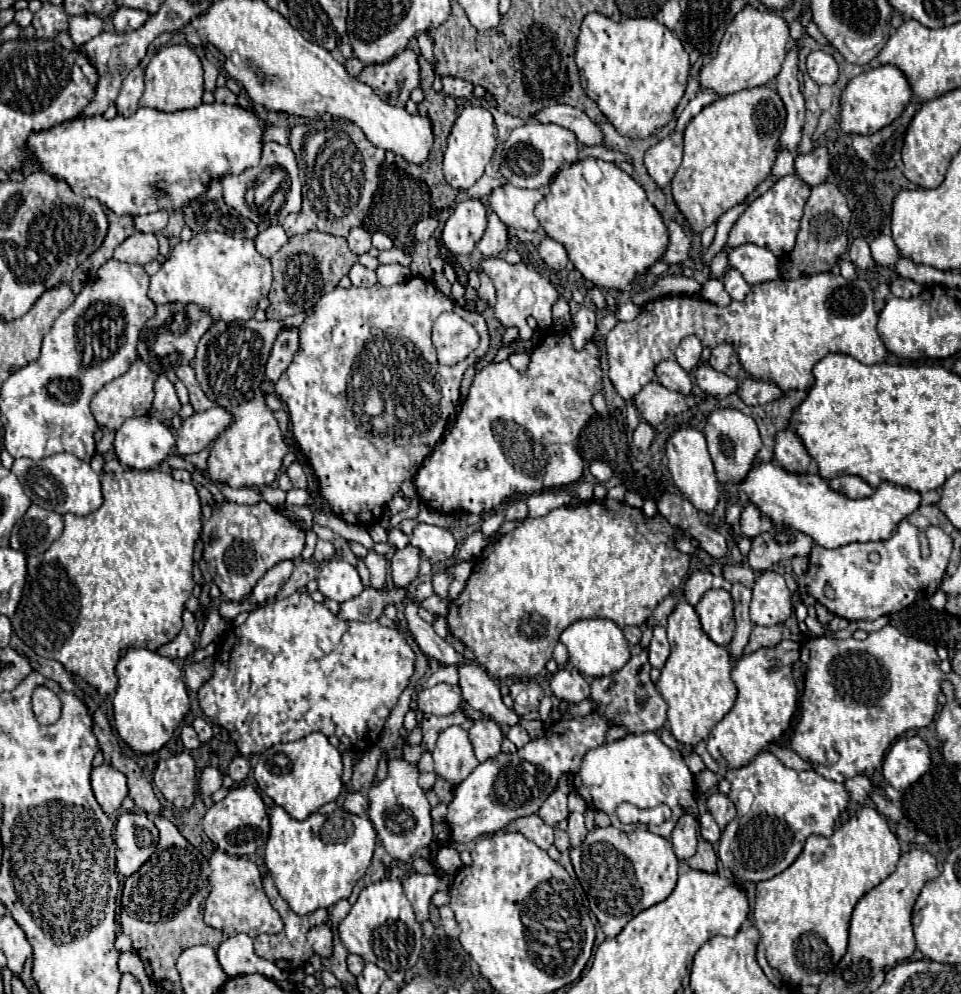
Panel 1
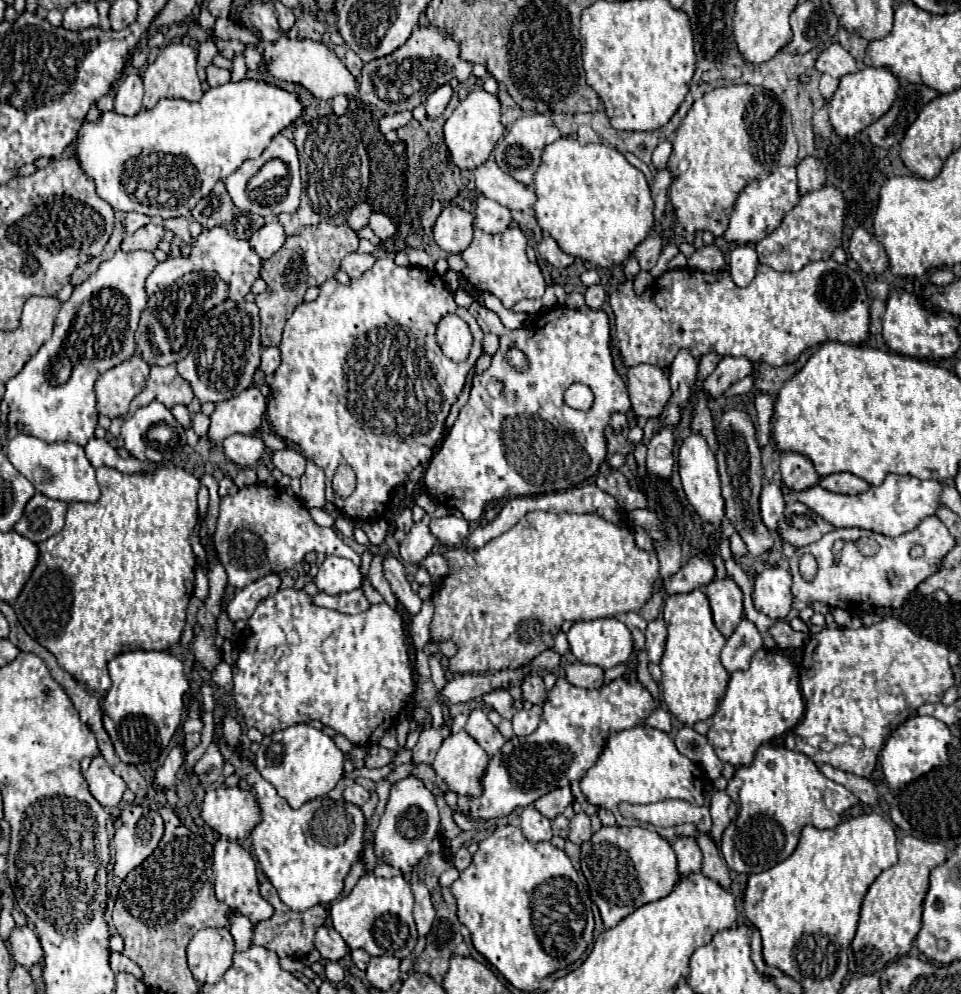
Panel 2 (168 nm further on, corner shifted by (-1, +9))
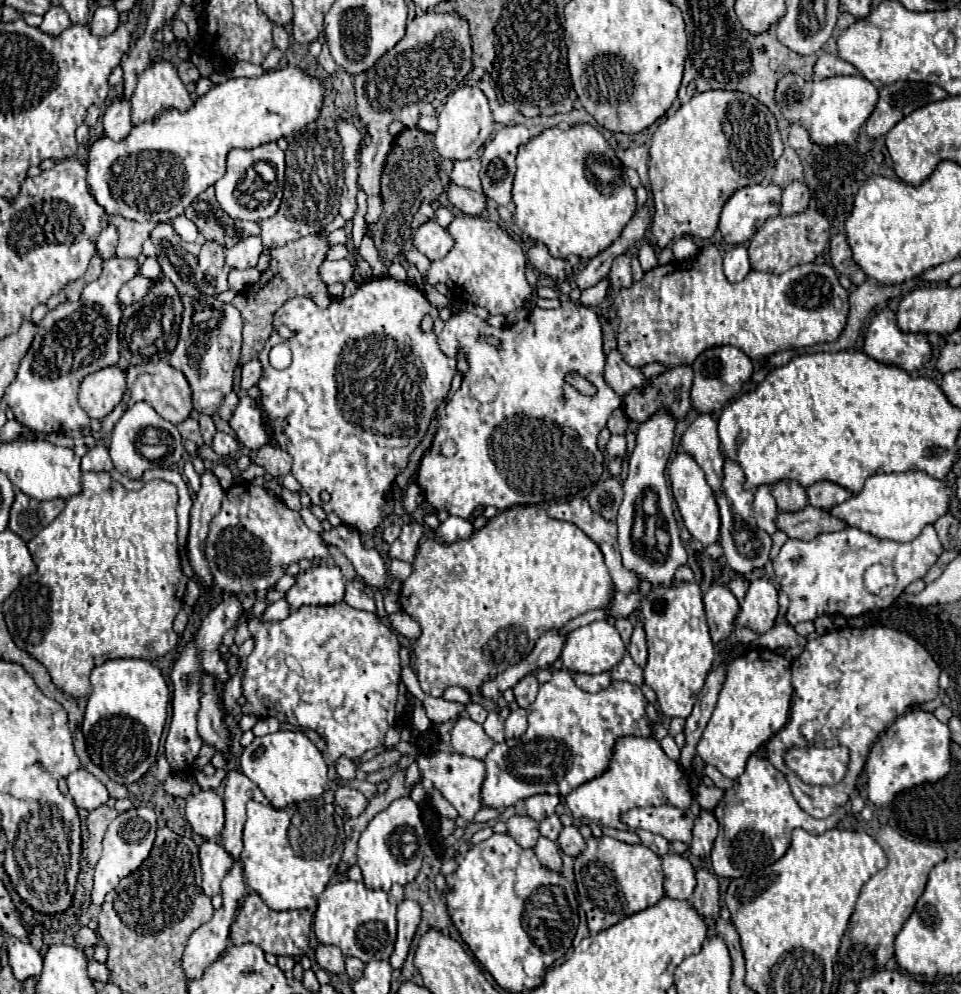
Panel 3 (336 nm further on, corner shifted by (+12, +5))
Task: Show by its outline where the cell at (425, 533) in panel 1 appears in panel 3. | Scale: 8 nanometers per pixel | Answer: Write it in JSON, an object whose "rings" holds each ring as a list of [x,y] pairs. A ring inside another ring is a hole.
{"rings":[[[449,516],[445,522],[441,522],[441,526],[437,528],[437,536],[447,542],[447,544],[453,544],[457,540],[463,540],[463,538],[469,538],[473,534],[473,524],[465,518],[459,518],[459,516]]]}

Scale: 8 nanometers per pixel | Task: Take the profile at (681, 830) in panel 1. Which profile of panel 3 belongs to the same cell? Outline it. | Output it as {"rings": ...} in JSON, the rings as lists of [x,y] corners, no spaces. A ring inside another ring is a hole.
{"rings":[[[667,854],[663,858],[663,874],[665,874],[665,894],[675,900],[689,900],[697,880],[695,870],[685,856]]]}

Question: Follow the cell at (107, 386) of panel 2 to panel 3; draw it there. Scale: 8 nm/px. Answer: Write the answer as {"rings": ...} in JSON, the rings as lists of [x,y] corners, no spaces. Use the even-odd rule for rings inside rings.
{"rings":[[[119,366],[97,370],[83,378],[79,388],[79,406],[89,414],[89,418],[103,420],[121,402],[125,390],[125,370]]]}

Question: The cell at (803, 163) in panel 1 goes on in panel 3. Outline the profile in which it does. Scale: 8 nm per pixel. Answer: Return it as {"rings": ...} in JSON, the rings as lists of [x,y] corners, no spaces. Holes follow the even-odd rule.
{"rings":[[[793,182],[783,190],[783,200],[781,200],[781,214],[791,216],[799,214],[807,208],[809,204],[809,188],[803,182]]]}

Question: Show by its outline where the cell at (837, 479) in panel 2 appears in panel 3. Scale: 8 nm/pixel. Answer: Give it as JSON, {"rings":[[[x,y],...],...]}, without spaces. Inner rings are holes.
{"rings":[[[815,482],[811,488],[807,488],[809,504],[821,510],[831,510],[831,506],[837,506],[847,498],[851,498],[851,492],[833,482]]]}

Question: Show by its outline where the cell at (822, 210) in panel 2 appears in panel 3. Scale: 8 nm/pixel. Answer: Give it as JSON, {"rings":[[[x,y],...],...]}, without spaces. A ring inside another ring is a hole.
{"rings":[[[805,210],[795,216],[769,218],[749,242],[749,256],[753,270],[783,274],[797,264],[813,262],[829,242],[829,222],[817,210]]]}

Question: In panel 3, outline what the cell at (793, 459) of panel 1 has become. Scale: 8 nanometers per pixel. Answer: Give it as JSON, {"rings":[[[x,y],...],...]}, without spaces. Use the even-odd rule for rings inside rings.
{"rings":[[[781,480],[773,486],[773,498],[777,500],[779,510],[787,510],[787,512],[795,512],[795,510],[803,510],[803,506],[807,504],[807,494],[805,488],[799,486],[797,482],[789,482],[789,480]]]}

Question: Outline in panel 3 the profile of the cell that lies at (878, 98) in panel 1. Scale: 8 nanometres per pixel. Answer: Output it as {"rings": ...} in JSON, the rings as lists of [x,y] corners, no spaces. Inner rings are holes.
{"rings":[[[783,74],[775,88],[775,100],[787,122],[803,126],[819,146],[851,144],[877,104],[875,86],[863,76],[831,76],[823,80],[803,80],[797,74]]]}

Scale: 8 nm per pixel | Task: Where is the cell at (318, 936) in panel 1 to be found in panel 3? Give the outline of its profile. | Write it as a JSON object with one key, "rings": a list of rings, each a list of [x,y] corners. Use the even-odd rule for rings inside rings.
{"rings":[[[319,944],[315,950],[315,960],[323,970],[327,970],[331,974],[343,974],[345,972],[345,956],[341,954],[341,950],[337,946]]]}

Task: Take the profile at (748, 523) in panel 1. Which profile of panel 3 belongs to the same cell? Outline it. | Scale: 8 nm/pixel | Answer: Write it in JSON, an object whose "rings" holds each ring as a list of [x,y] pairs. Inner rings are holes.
{"rings":[[[759,486],[755,490],[755,502],[753,502],[753,512],[755,512],[755,520],[757,526],[761,530],[765,530],[767,534],[775,534],[777,526],[775,526],[775,518],[777,518],[777,504],[775,498],[771,494],[769,486]]]}

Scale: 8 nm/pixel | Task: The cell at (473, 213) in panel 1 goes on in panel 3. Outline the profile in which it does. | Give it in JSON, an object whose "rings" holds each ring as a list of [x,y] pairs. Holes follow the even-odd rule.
{"rings":[[[429,220],[417,228],[413,246],[433,262],[443,258],[453,248],[453,238],[435,220]]]}

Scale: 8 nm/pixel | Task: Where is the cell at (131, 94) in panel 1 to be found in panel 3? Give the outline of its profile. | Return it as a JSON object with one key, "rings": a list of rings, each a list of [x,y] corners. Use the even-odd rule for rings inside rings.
{"rings":[[[113,100],[111,106],[103,114],[103,126],[105,126],[105,136],[109,136],[115,142],[121,142],[127,138],[131,132],[131,104],[129,100]]]}

